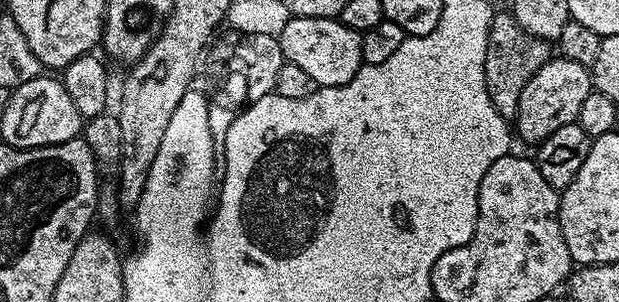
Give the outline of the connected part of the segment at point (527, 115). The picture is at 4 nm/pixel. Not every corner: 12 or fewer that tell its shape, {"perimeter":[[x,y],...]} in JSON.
{"perimeter":[[558,55],[525,83],[513,129],[531,147],[579,120],[588,66]]}

